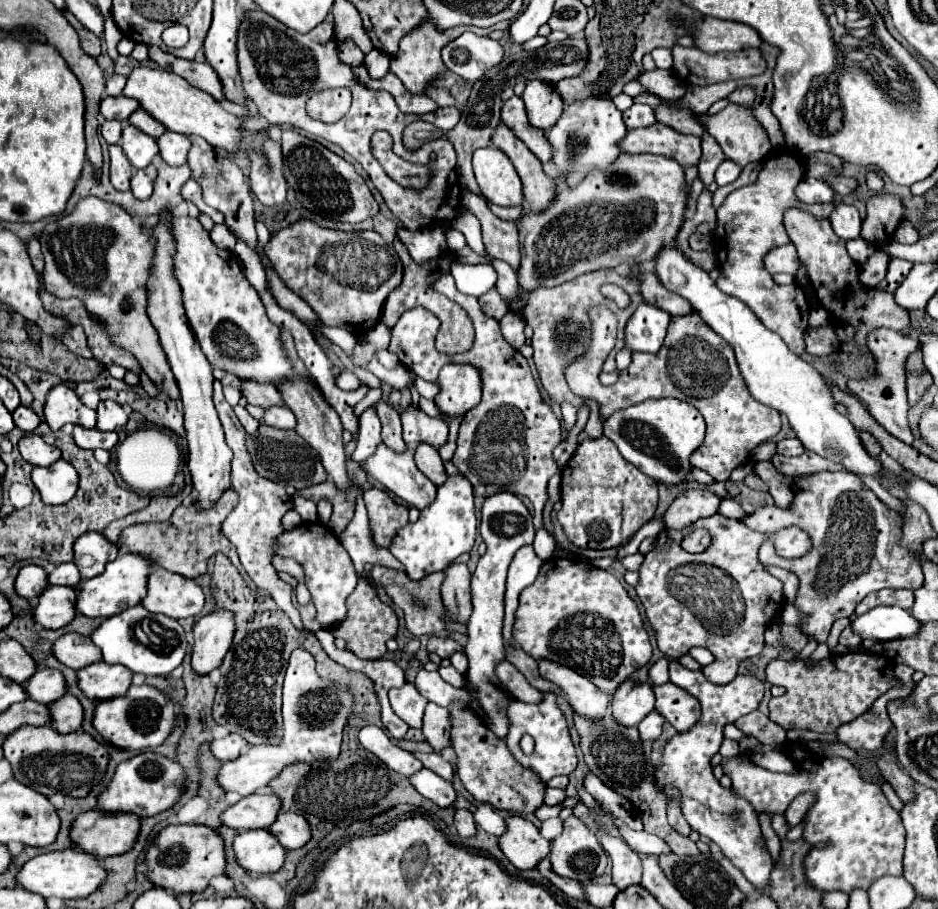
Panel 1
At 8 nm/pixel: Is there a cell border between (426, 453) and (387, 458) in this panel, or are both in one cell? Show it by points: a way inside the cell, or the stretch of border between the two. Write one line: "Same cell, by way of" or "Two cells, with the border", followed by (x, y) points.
Two cells, with the border (416, 445), (414, 460), (417, 464), (417, 469), (438, 488)

